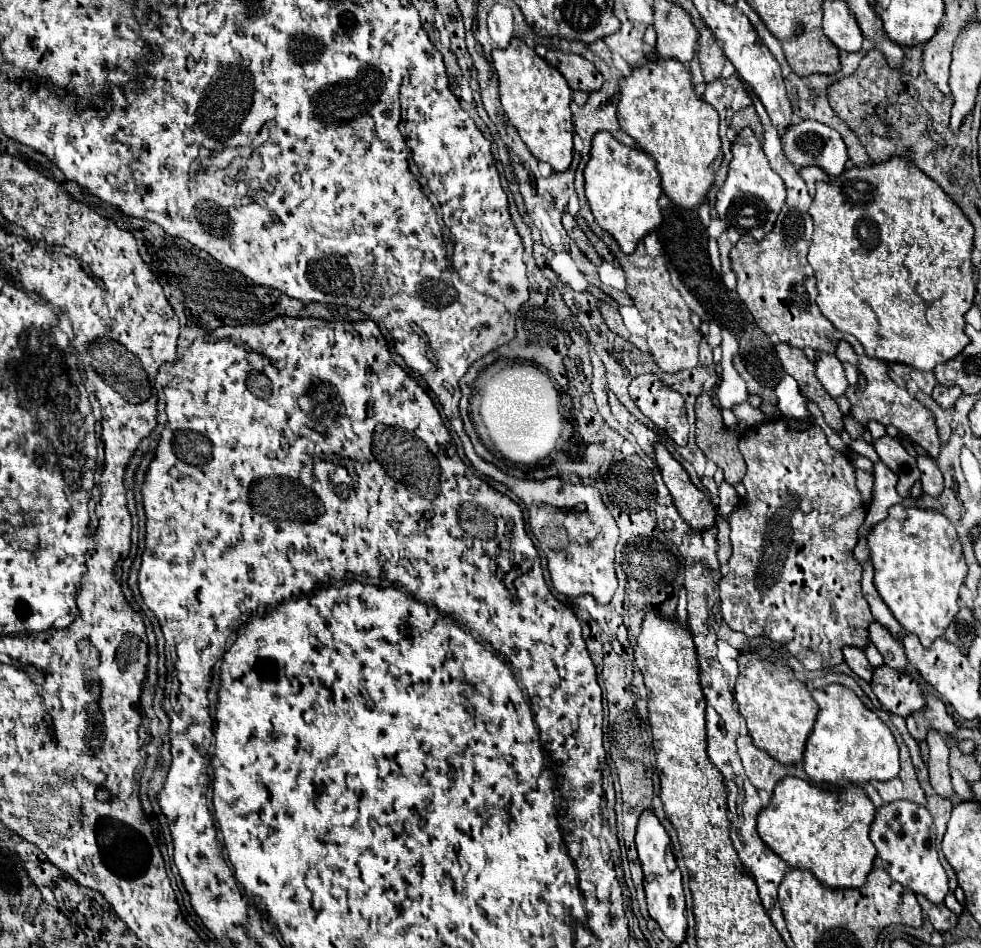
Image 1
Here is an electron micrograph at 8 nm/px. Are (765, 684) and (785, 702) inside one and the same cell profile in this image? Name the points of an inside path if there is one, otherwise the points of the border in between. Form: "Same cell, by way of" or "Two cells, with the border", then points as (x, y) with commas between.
Same cell, by way of (774, 696)

